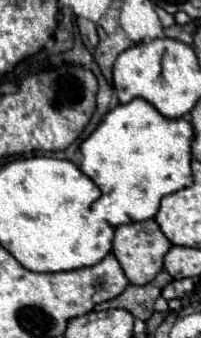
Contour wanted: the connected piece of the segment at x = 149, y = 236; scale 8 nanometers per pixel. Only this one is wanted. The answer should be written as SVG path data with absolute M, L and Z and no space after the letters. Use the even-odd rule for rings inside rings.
M149 219L149 221L141 221L141 223L119 225L113 235L113 251L111 253L121 263L121 269L127 275L129 283L145 285L145 283L153 281L153 277L163 269L163 257L169 251L169 247L171 247L171 243L163 235L159 225L153 219Z

